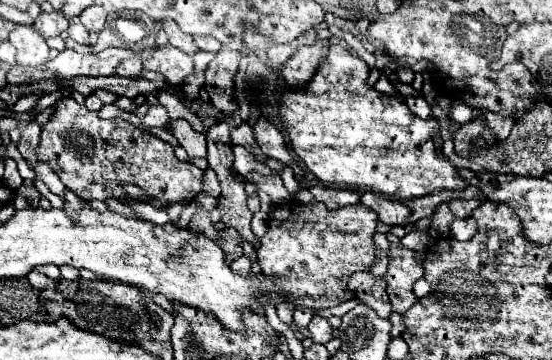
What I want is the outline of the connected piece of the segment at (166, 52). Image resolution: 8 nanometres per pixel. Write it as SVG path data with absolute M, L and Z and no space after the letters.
M170 43L156 47L152 57L144 61L144 69L162 73L170 87L182 85L184 79L192 73L192 67L194 67L192 57L188 57L180 49L172 47Z

